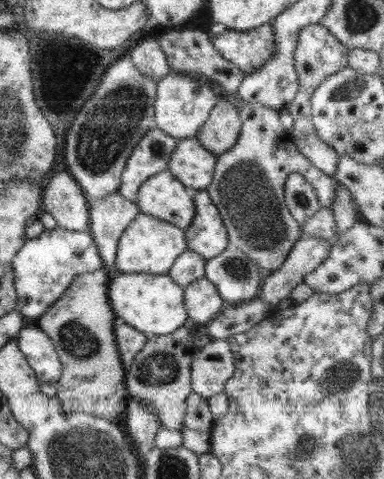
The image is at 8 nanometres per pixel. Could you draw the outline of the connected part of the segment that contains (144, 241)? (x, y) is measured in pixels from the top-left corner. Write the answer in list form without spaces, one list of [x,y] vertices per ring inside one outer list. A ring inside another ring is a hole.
[[[139,212],[135,220],[122,232],[117,244],[115,267],[122,273],[146,272],[152,274],[167,274],[174,260],[188,249],[185,231],[169,224],[167,221],[156,219]]]

